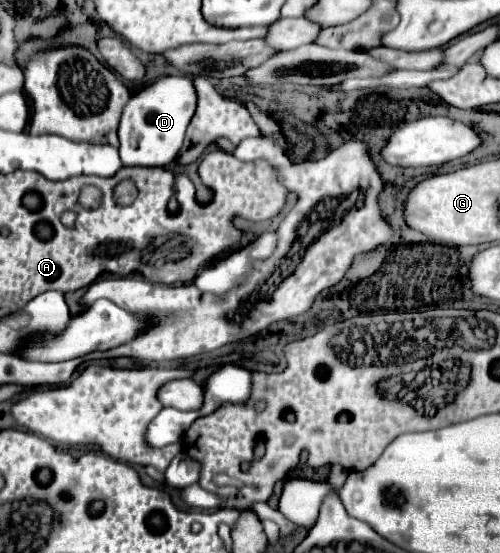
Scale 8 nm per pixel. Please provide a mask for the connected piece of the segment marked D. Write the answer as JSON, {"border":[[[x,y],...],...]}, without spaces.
{"border":[[[165,76],[133,94],[123,108],[119,124],[119,156],[123,164],[149,168],[171,164],[183,144],[187,124],[195,114],[195,98],[189,76]]]}

